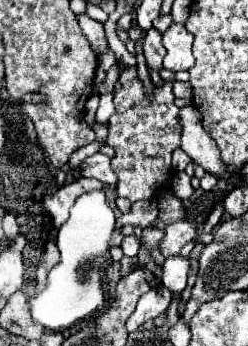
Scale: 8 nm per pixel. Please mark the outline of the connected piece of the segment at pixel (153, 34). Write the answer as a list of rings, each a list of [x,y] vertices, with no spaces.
[[[149,29],[145,33],[145,39],[143,39],[143,55],[147,59],[147,65],[155,71],[161,69],[161,63],[163,63],[163,57],[165,57],[165,47],[161,43],[161,33],[157,29]]]

